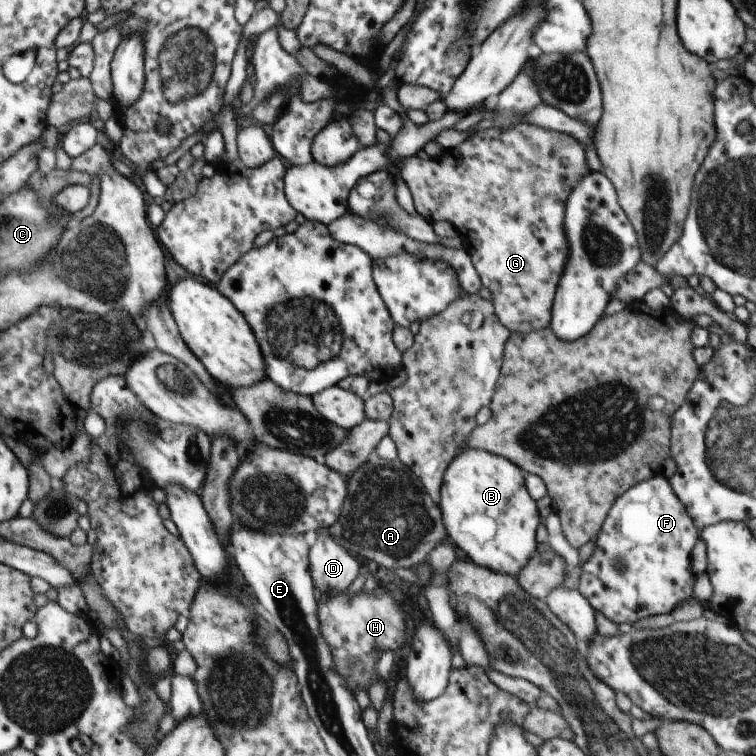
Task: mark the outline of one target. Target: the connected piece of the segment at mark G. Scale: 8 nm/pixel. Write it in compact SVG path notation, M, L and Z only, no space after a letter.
M522 122L510 125L508 130L502 127L476 131L467 141L460 143L455 149L444 151L439 157L429 160L420 157L410 157L399 163L399 174L408 185L412 194L417 214L434 222L450 222L457 234L461 237L462 247L469 255L481 280L481 286L488 288L491 292L491 303L493 304L498 320L511 332L525 335L530 331L548 328L551 323L551 308L557 291L558 281L561 279L563 268L569 258L569 248L565 233L565 204L572 187L590 172L585 157L585 148L581 142L569 134L540 128L530 123Z

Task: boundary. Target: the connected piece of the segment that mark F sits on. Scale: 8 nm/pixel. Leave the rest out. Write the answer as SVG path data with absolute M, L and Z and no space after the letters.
M658 475L635 484L614 501L596 534L596 548L582 565L578 591L596 612L617 625L671 613L684 600L694 596L692 590L697 575L692 571L690 556L700 538L699 533L666 477Z

